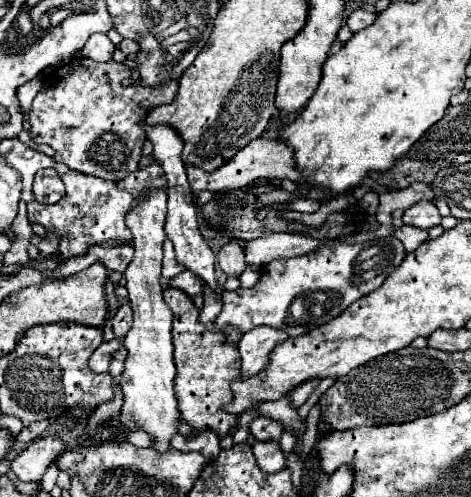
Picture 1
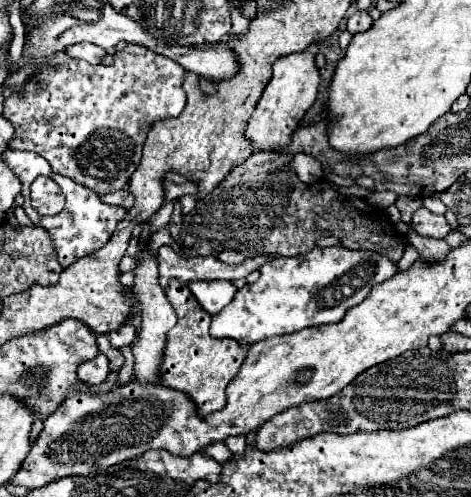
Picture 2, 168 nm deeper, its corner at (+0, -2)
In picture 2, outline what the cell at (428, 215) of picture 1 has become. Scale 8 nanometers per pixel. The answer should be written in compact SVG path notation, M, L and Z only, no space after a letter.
M423 206L413 214L413 228L421 236L429 236L429 238L445 238L451 232L451 226L445 220L445 216L437 216Z

